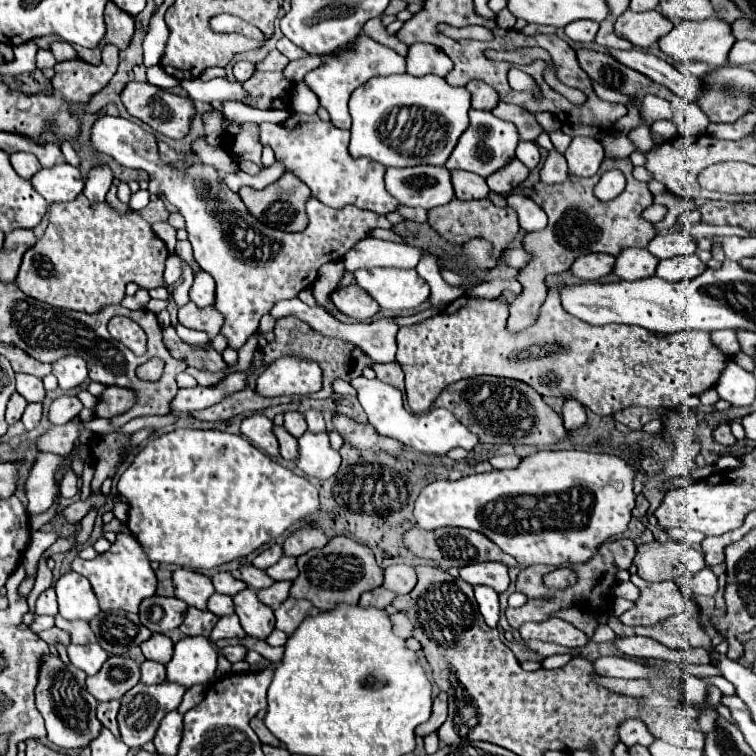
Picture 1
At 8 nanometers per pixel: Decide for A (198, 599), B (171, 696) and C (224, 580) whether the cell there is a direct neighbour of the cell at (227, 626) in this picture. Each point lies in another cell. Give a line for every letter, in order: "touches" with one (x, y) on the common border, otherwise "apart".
A: apart
B: apart
C: apart

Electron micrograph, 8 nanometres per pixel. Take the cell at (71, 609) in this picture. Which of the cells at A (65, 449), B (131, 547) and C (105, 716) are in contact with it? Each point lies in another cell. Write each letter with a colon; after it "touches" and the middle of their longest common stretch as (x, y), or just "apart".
A: apart
B: touches (90, 585)
C: apart

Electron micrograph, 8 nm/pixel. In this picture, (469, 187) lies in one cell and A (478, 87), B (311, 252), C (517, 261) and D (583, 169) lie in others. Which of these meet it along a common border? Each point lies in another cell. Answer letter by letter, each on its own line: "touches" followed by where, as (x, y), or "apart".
A: apart
B: apart
C: apart
D: apart

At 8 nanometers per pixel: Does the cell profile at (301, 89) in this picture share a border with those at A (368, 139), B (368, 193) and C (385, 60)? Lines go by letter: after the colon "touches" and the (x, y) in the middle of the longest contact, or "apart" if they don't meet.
A: apart
B: touches (303, 113)
C: touches (313, 91)

